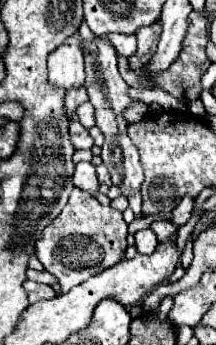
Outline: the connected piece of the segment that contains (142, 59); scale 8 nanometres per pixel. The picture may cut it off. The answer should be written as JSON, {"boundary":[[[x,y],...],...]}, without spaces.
{"boundary":[[[160,22],[152,24],[152,26],[148,26],[148,28],[140,28],[140,32],[136,32],[138,50],[128,58],[130,70],[138,72],[138,70],[142,68],[142,64],[146,64],[146,60],[156,52],[158,36],[160,36]]]}

